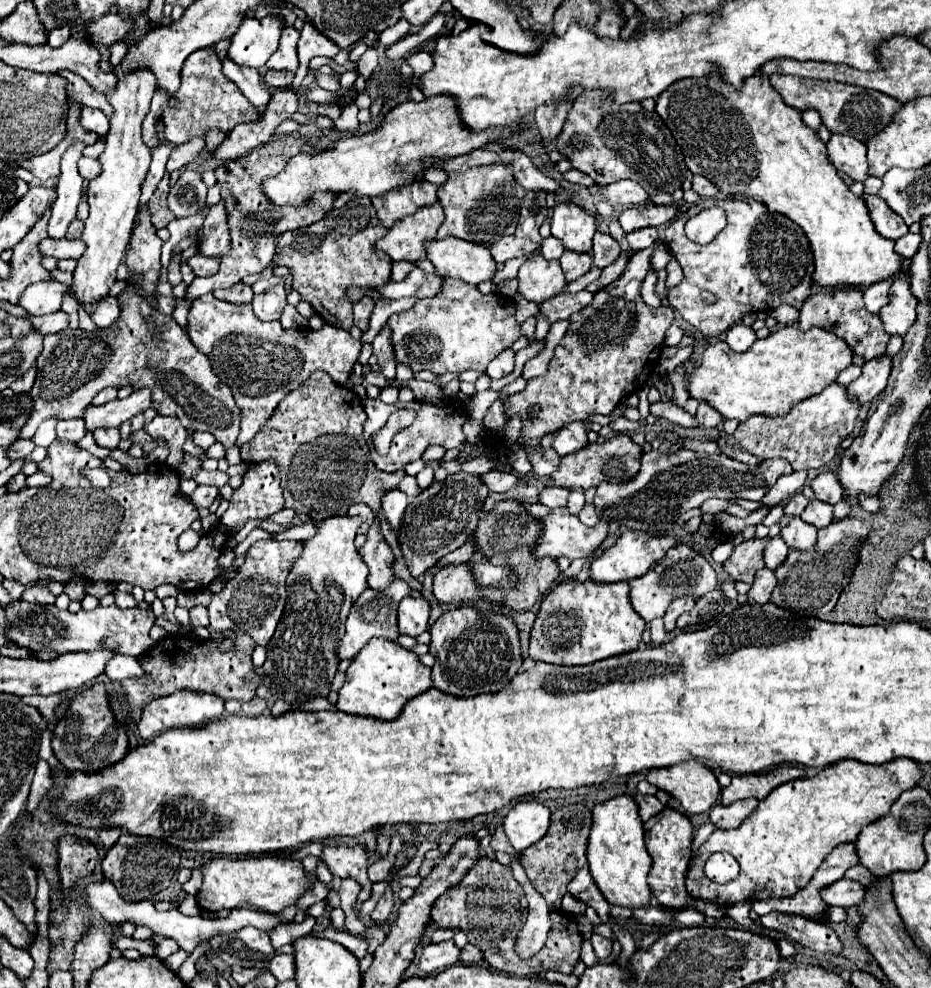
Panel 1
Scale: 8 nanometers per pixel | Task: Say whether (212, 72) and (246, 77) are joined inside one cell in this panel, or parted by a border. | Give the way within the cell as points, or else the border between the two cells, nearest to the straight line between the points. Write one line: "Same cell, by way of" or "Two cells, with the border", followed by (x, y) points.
Two cells, with the border (221, 59), (222, 74), (228, 80), (234, 82), (248, 99), (248, 102), (257, 108)

